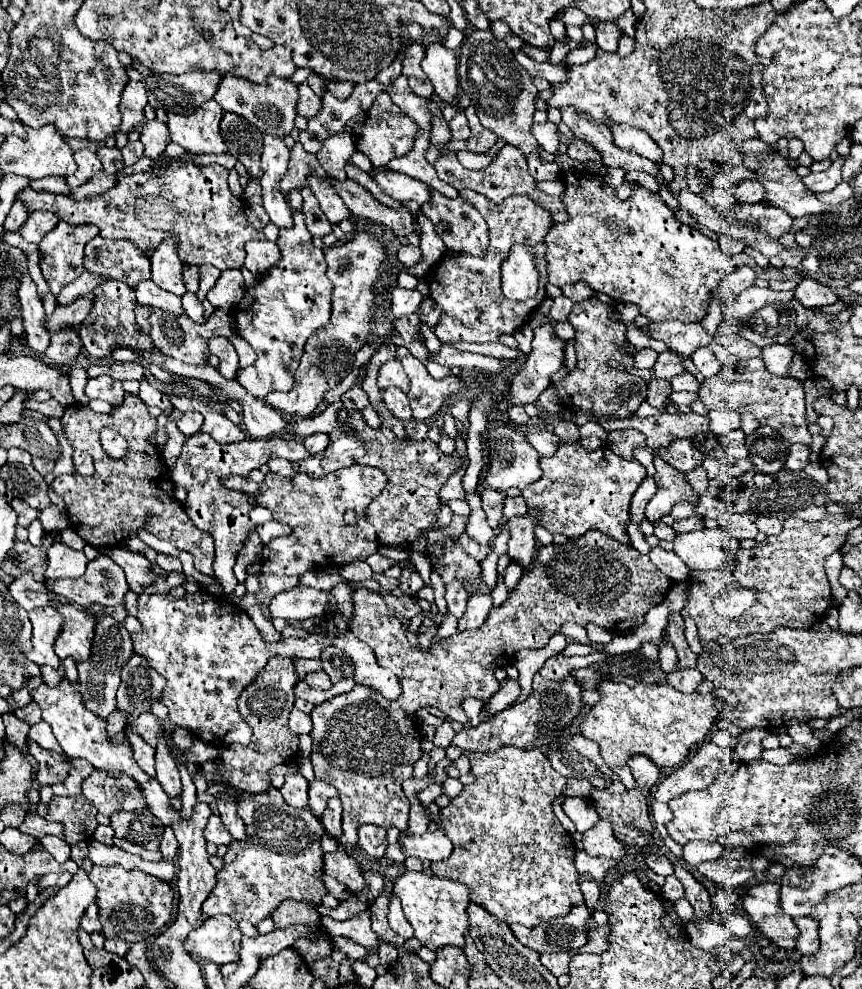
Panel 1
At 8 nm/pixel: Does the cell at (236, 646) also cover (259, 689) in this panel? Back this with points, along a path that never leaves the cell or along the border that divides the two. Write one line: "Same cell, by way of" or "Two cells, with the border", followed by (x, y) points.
Two cells, with the border (251, 728), (238, 712), (238, 698), (256, 679), (256, 676), (262, 671), (262, 668), (268, 663), (270, 658), (279, 655), (286, 656)

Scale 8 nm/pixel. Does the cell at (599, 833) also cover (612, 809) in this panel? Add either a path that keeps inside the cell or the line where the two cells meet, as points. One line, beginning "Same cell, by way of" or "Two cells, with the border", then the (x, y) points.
Two cells, with the border (601, 819), (607, 820), (612, 825), (614, 836), (622, 844), (625, 844), (625, 846)

